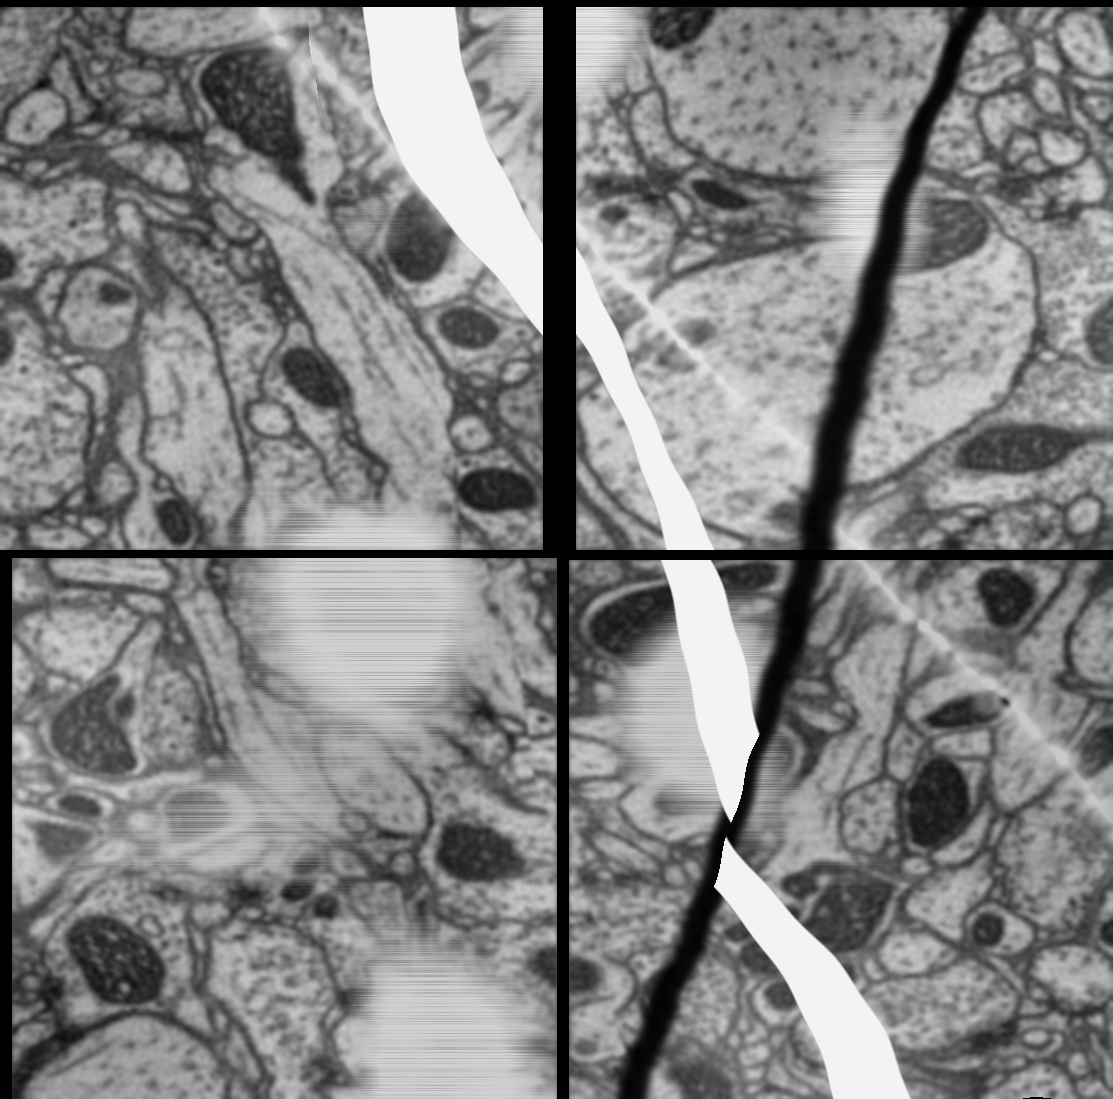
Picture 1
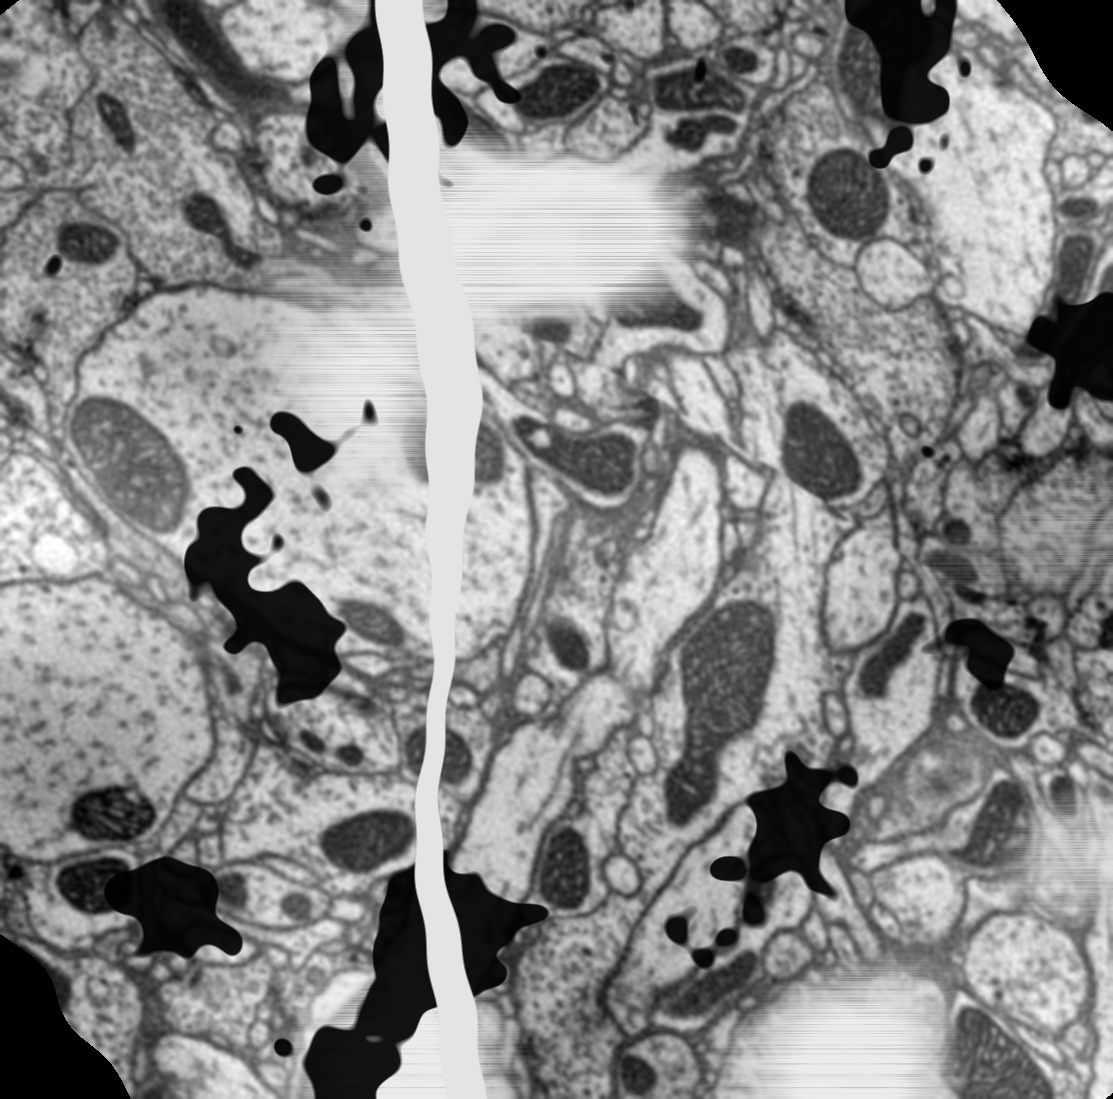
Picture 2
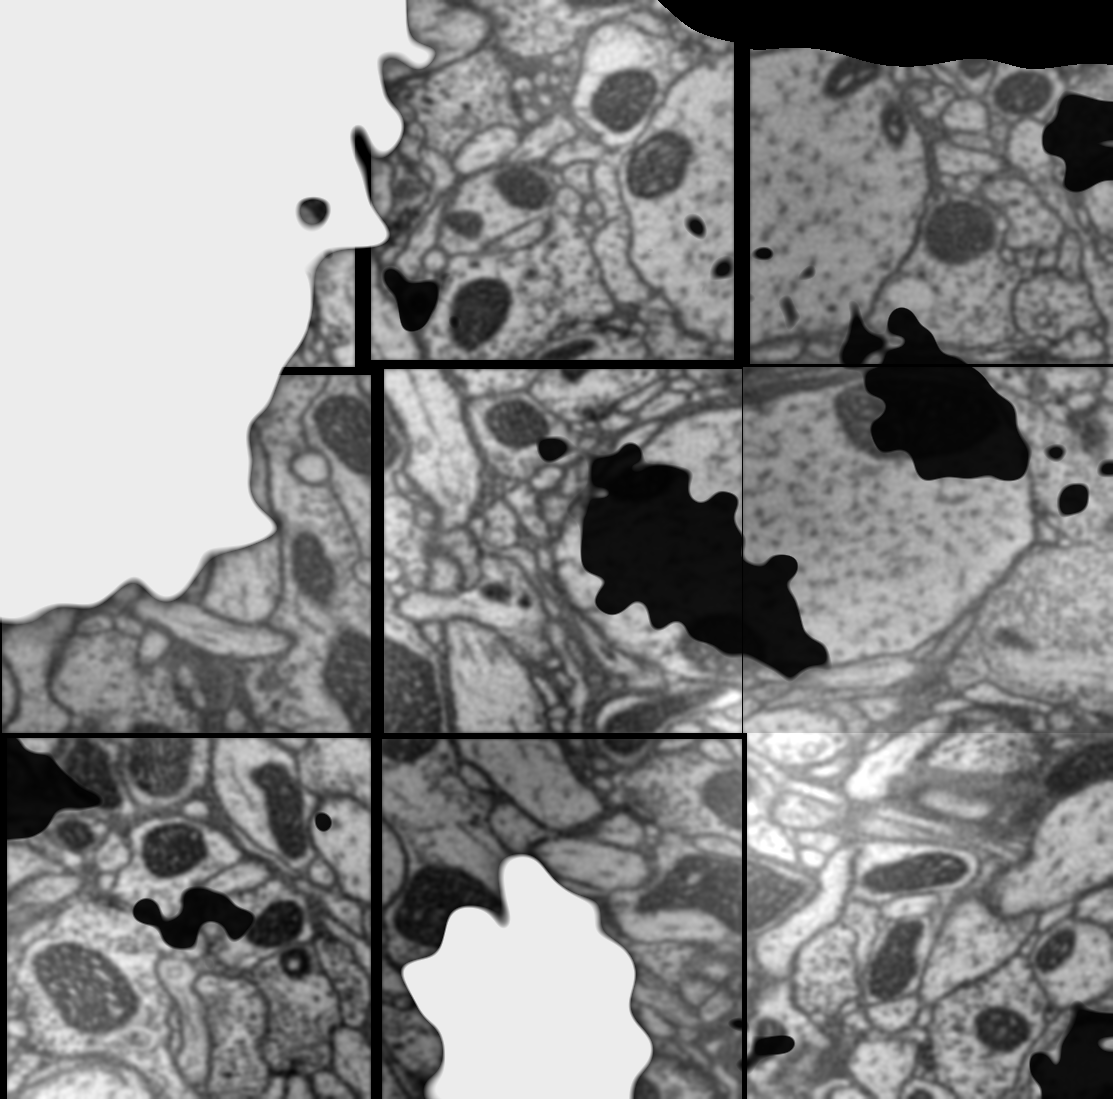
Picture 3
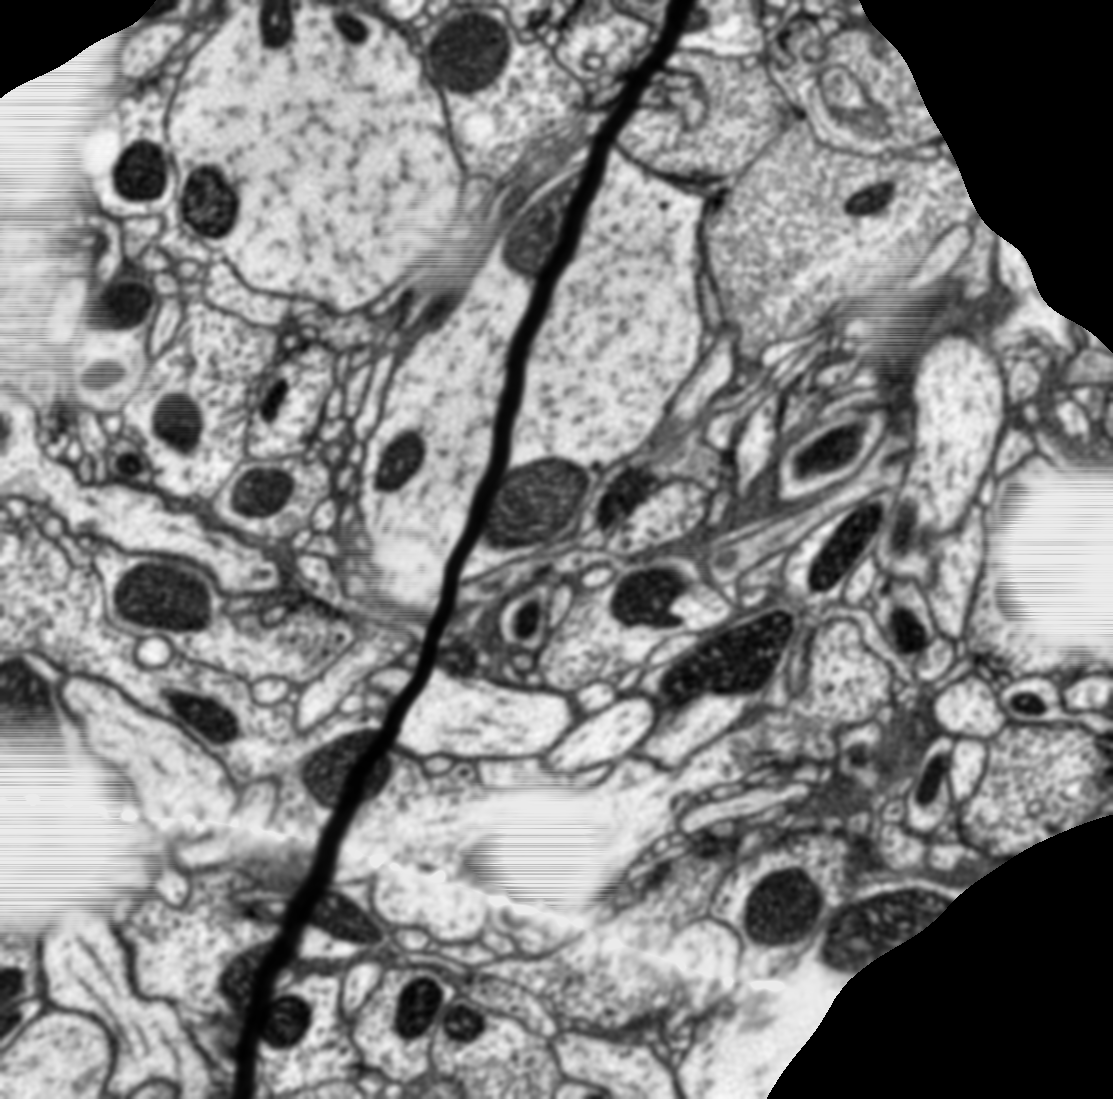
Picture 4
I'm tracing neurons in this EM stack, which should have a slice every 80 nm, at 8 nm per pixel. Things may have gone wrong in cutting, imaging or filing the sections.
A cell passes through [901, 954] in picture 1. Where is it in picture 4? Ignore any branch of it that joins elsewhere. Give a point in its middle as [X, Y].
[967, 766]

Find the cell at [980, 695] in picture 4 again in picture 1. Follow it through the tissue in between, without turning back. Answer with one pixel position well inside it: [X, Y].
[938, 902]

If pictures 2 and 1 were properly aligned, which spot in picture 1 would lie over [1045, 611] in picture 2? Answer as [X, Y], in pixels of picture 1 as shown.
[214, 925]

